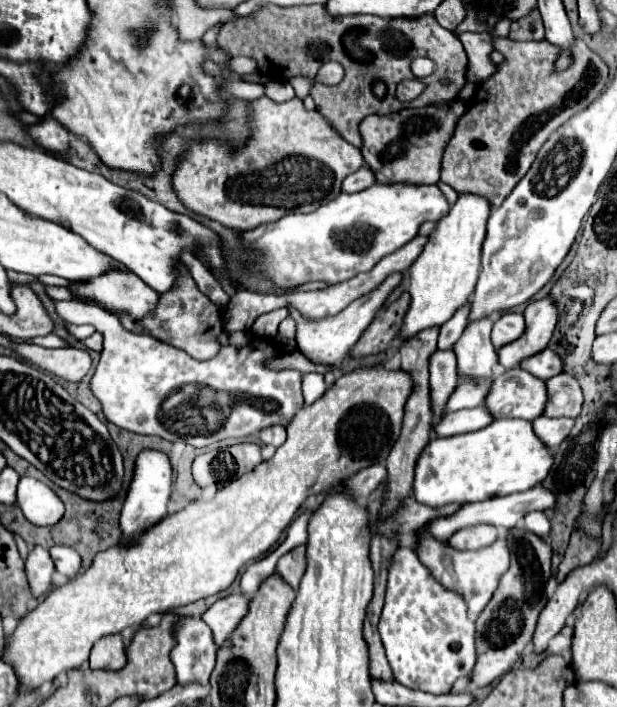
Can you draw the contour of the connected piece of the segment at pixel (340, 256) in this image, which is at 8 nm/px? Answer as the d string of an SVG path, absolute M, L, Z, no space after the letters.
M374 184L374 186L370 186L370 188L366 188L366 190L362 190L362 192L356 192L356 194L338 194L334 200L330 200L328 204L322 204L318 210L314 210L314 212L310 212L310 214L302 214L302 212L294 212L294 214L286 214L286 218L280 218L278 222L270 222L270 224L260 224L260 226L256 226L254 230L242 230L240 232L240 242L242 242L242 246L238 248L240 252L246 252L246 254L252 254L254 258L252 260L240 260L240 266L246 270L246 272L262 272L274 286L278 286L278 288L292 288L292 286L300 286L300 284L304 284L304 282L312 282L312 280L320 280L320 282L326 282L326 284L336 284L336 282L344 282L344 280L348 280L348 278L352 278L352 276L356 276L356 274L360 274L360 272L370 272L386 254L392 254L394 250L398 250L398 248L402 248L406 242L410 242L414 236L416 236L416 232L418 232L418 228L420 228L420 224L422 222L426 222L426 220L438 220L438 218L442 218L446 212L448 212L448 208L450 208L450 204L446 202L446 198L444 198L444 194L438 190L438 186L412 186L412 184Z

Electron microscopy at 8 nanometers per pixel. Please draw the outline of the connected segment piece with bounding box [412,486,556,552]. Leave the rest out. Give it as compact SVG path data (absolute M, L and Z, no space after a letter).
M536 486L536 488L530 488L526 492L518 492L518 494L508 494L508 496L502 496L502 498L490 498L486 502L474 502L474 504L466 504L466 506L460 506L460 510L456 510L454 514L450 516L440 516L440 518L434 518L432 522L428 522L426 526L414 530L414 542L412 542L412 550L418 552L418 542L422 540L422 534L428 532L432 538L438 538L438 542L446 542L454 532L462 530L462 528L468 528L468 526L478 526L478 524L492 524L496 526L498 530L506 532L508 528L516 526L522 522L524 514L526 512L532 512L532 510L546 510L546 508L552 508L554 506L554 494L548 492L548 490L542 490L542 486Z

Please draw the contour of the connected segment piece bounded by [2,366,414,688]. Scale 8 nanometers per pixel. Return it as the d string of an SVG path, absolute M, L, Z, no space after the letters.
M366 366L340 376L314 404L302 406L288 424L288 440L270 460L260 462L250 474L220 488L208 502L190 502L176 514L168 514L150 526L132 542L116 544L94 556L90 568L52 590L44 602L30 610L8 640L4 662L14 666L20 684L40 688L42 682L54 680L60 672L78 668L90 656L92 646L106 634L120 634L124 628L142 626L150 614L164 614L172 608L186 606L200 598L208 598L226 590L238 576L240 568L250 560L268 552L282 530L290 526L296 510L308 496L316 496L330 486L354 476L370 464L384 464L396 442L404 418L406 398L410 398L414 382L406 370L390 370L386 366Z

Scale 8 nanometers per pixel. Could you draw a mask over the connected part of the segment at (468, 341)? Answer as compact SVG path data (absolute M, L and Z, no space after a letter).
M478 318L478 322L470 322L454 344L454 352L458 356L458 374L470 376L472 382L480 382L490 378L492 366L498 362L496 348L490 342L492 318Z

